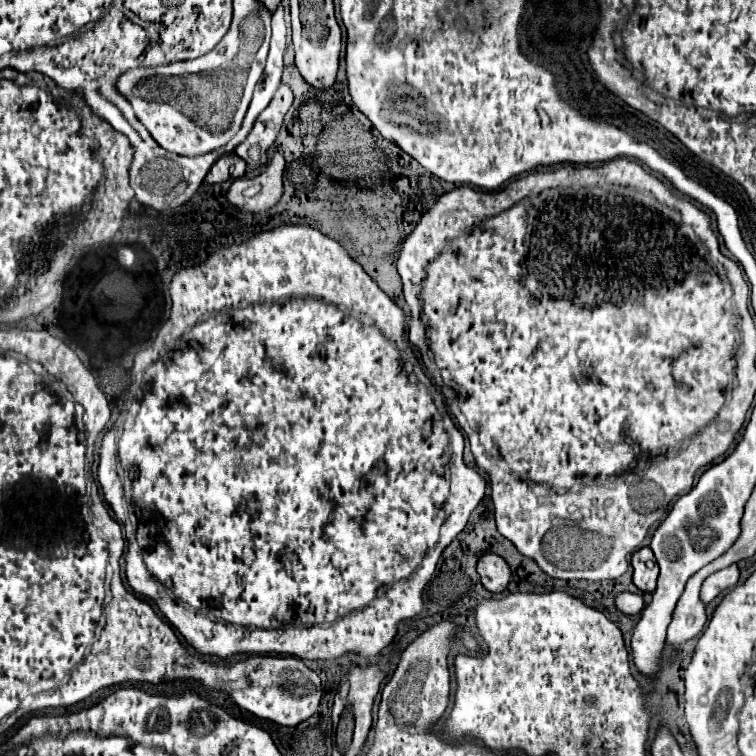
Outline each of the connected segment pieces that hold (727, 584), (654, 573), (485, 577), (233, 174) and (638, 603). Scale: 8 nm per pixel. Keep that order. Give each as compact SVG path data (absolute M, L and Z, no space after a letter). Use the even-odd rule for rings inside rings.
M728 566L724 570L718 570L714 572L712 576L708 576L704 582L702 582L702 590L700 590L700 600L704 604L708 604L710 600L714 600L722 590L728 590L732 586L738 584L738 578L740 578L740 570L738 566Z
M640 548L632 556L634 566L634 584L640 592L654 592L656 590L656 578L658 578L658 564L654 560L654 554L650 548Z
M484 554L478 562L478 574L488 592L504 592L510 582L510 566L504 562L504 558L496 554Z
M226 154L210 168L206 176L206 184L220 184L226 180L242 178L244 172L246 172L246 164L236 154Z
M620 592L620 594L616 594L614 604L624 614L638 614L644 608L642 596L640 594L632 594L632 592Z

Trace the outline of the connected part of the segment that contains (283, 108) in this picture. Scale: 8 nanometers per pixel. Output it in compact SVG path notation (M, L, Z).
M282 84L276 92L276 96L272 98L272 102L268 104L268 108L258 116L252 132L248 134L248 138L234 150L246 164L248 168L258 168L256 162L252 162L252 158L248 156L248 148L254 144L260 144L262 150L262 160L266 160L266 150L274 144L280 128L282 128L282 120L288 112L288 108L292 106L292 92L286 84Z

